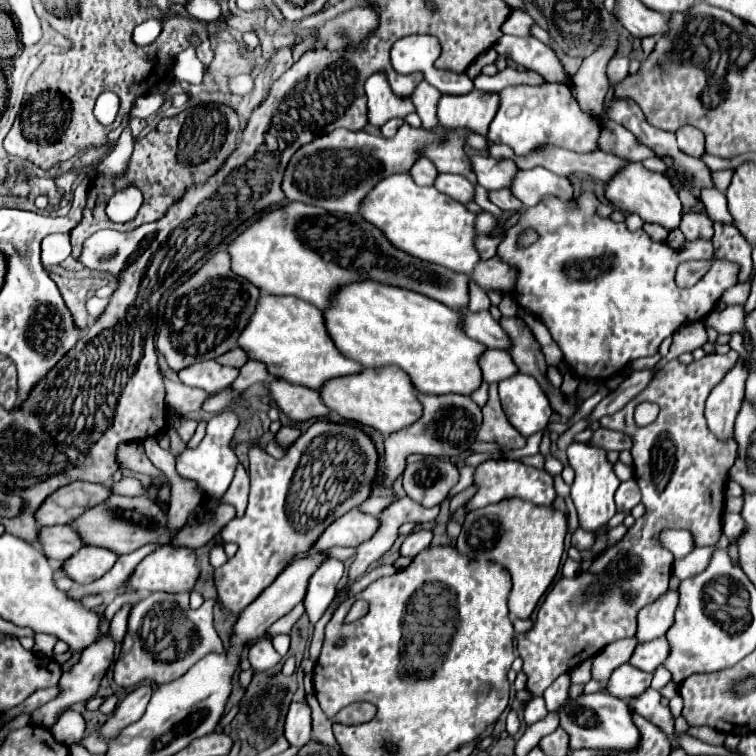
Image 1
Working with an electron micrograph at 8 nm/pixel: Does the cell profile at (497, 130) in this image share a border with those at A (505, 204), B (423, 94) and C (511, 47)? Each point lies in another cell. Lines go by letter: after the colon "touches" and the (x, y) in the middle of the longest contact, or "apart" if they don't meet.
A: apart
B: apart
C: touches (557, 83)

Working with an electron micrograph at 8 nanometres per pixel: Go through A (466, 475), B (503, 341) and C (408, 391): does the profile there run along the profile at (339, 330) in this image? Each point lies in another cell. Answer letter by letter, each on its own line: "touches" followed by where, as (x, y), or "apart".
A: apart
B: touches (468, 334)
C: touches (401, 370)

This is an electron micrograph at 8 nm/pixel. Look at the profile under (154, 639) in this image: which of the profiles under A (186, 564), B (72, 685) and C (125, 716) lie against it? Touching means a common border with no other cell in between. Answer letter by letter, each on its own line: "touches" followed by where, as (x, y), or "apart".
A: touches (167, 592)
B: touches (126, 623)
C: touches (144, 682)

